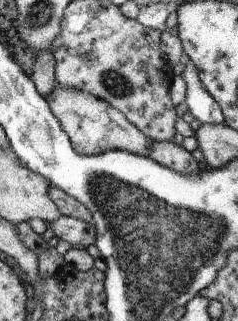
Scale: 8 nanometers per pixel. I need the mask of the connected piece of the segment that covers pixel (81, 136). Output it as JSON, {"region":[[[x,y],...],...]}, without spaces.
{"region":[[[54,84],[52,94],[46,96],[52,114],[58,119],[63,131],[69,136],[73,148],[78,154],[102,154],[106,150],[126,150],[132,154],[148,155],[151,138],[132,124],[123,112],[108,102],[92,96],[82,90],[62,88]]]}

